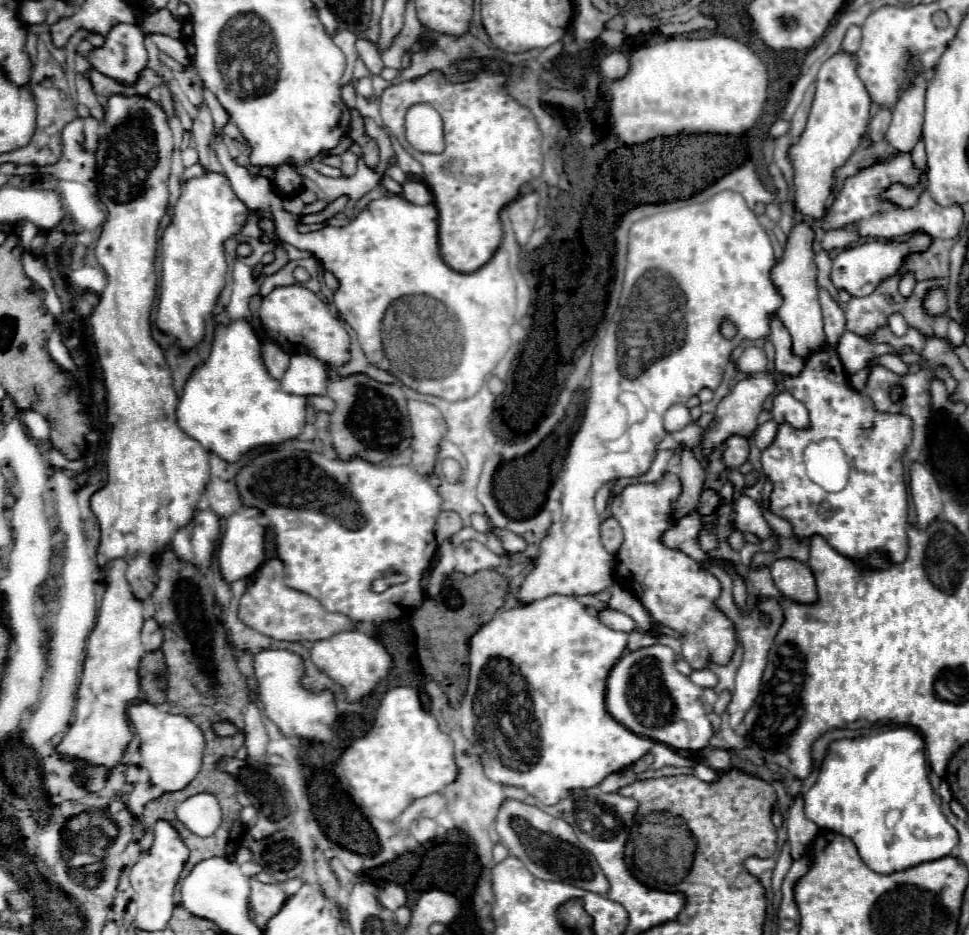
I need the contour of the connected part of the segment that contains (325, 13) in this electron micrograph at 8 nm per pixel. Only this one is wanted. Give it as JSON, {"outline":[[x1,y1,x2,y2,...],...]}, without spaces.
{"outline":[[321,8,321,10,319,10,319,20,323,22,325,30,327,30,331,36,339,32,339,30,337,30,337,20,335,20,335,16,333,16,327,8]]}

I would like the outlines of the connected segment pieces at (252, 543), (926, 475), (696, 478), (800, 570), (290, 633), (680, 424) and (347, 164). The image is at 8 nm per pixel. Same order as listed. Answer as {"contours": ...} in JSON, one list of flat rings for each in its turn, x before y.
{"contours":[[[243,508,241,512,235,512,233,516,227,518,225,534,219,544,217,552,217,562,219,562,219,572,225,582,235,582,241,578,251,576,261,564,263,564,263,536,265,528,259,522,261,512,257,508]],[[911,462,909,486,917,510,917,526,923,530,943,512,943,492,923,462]],[[681,444,679,448,679,480,681,480,681,493,677,500,672,503,672,512,675,520,683,517,685,514,695,510,703,490,703,482,705,482,705,470,699,464,699,460,695,458,693,450,685,444]],[[779,558,771,564,771,576,783,596,801,604,817,600,815,576,807,564,795,558]],[[273,558,267,560,259,570,255,580,249,584,247,592,239,600,239,620,257,630,263,636,269,636,273,640,287,640,287,642,315,642,329,638,337,632,355,630,353,620,349,616,325,612,321,608,319,600,313,600,305,592,297,592,283,584,283,564,281,560]],[[675,404,665,412,665,430,667,432,675,432,675,430,683,430,687,424,691,422,689,416,689,408,683,404]],[[347,150,347,152,341,154,341,160,343,160,341,172,343,172,345,176,351,176,351,174,355,172,355,168,357,168,357,160,359,160,359,156,357,156,353,150]]]}

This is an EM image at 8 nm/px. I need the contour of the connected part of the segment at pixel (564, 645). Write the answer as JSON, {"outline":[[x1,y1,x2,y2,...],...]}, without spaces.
{"outline":[[549,596,543,600,537,600,525,606,516,604,513,608,501,611,493,617,489,624,485,624,473,638,471,638,471,652,469,652,469,684,467,684,467,692,465,698,459,706,461,712,461,732,463,736,473,744,477,756,481,758,485,776,493,782,499,784,507,784,507,786,519,786,523,790,527,790,531,796,535,796,541,804,557,804,559,800,567,798,567,794,571,790,577,788,591,788,591,786,599,786,601,780,611,774,617,772,621,768,631,766,635,760,639,760,641,756,645,756,651,748,653,748,653,740,637,736,633,732,629,732,623,724,619,724,613,716,609,716,609,712,605,710,605,680,609,676,609,670,613,668,613,664,621,658,623,650,627,648,627,632,617,632,611,628,605,628,605,624,599,622,599,618,589,616,587,608,577,602,577,598,573,596]]}

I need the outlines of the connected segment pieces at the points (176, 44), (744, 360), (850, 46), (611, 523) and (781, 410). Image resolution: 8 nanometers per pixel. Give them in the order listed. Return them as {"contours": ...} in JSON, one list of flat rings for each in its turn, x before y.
{"contours":[[[151,34,151,40,157,44,157,48,165,54,169,54,173,60,177,60,183,68,189,68,191,66,191,60,189,60,189,54,183,46,181,40,173,40,165,34]],[[749,346,743,350,741,358,737,360,737,368,743,372,743,374,757,374,757,372,763,372,767,366,767,358,765,358,765,352,757,346]],[[851,26,847,30,847,34,845,34,841,50,845,50,845,52,857,52,859,46,861,46,861,26]],[[607,518,603,520,601,524,601,540,603,540,603,546,609,554,615,554,623,542,623,532,621,532,621,526,617,524,617,520,613,518]],[[779,392,773,398,773,420,777,424,789,422,795,428,807,428,809,426,809,412,807,408,795,400,789,392]]]}

